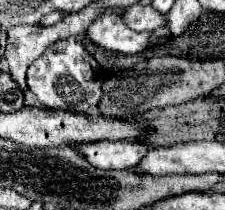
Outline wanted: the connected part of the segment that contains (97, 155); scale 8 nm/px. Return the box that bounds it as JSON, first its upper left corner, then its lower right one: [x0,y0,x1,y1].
[76,141,148,169]

